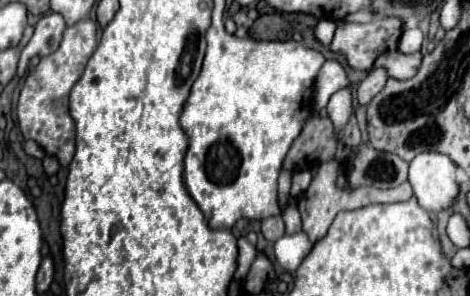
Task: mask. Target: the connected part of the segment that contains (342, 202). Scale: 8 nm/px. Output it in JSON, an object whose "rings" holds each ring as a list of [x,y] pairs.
{"rings":[[[325,161],[319,165],[319,173],[313,177],[313,183],[309,185],[309,189],[299,197],[299,205],[297,209],[301,211],[301,219],[303,219],[303,231],[309,235],[309,239],[315,243],[317,239],[321,239],[325,235],[325,231],[329,229],[331,221],[335,219],[335,215],[343,209],[359,209],[365,207],[369,203],[395,203],[395,201],[405,201],[413,195],[411,185],[405,181],[401,187],[393,187],[393,189],[377,189],[377,187],[359,187],[357,191],[345,191],[337,187],[337,161]]]}

